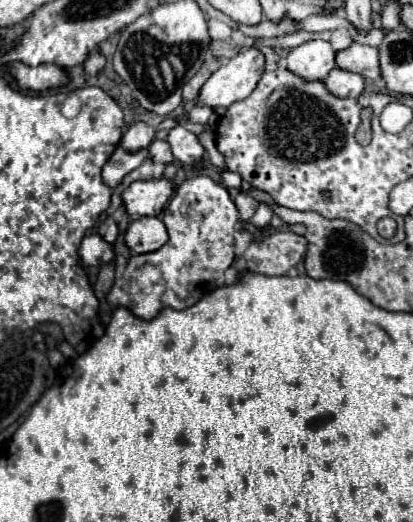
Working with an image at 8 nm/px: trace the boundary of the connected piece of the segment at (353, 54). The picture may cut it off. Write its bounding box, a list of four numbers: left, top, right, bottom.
[337,42,381,80]

